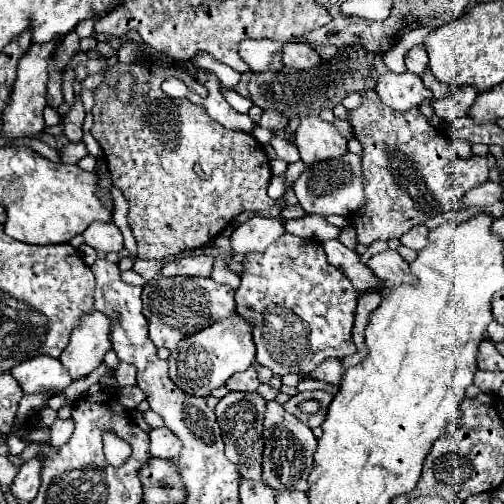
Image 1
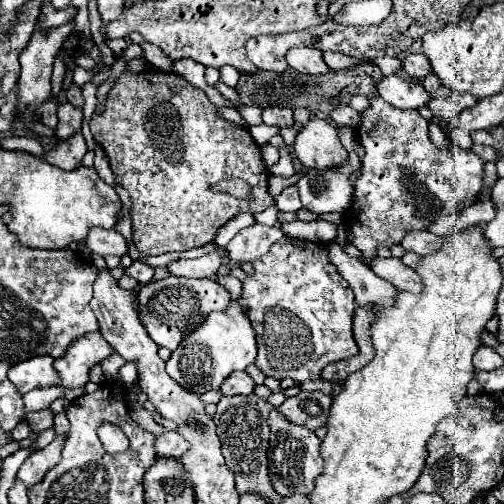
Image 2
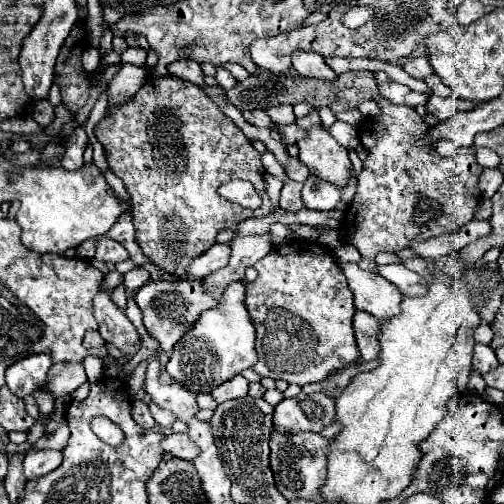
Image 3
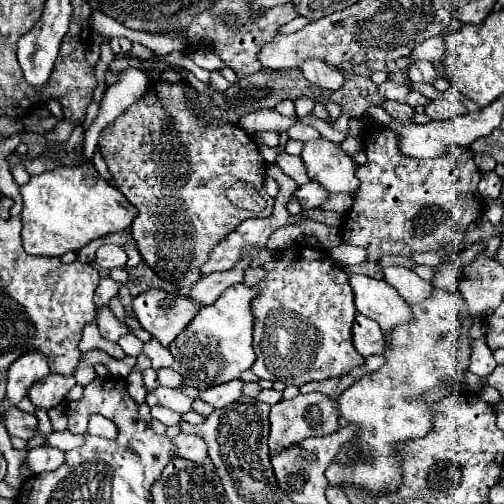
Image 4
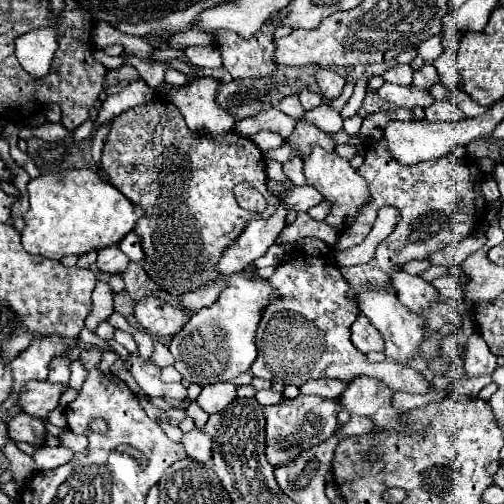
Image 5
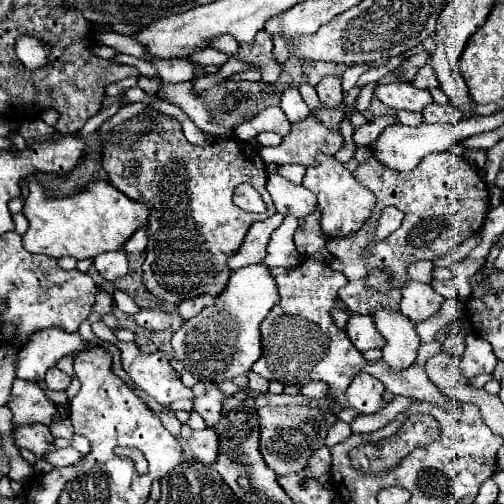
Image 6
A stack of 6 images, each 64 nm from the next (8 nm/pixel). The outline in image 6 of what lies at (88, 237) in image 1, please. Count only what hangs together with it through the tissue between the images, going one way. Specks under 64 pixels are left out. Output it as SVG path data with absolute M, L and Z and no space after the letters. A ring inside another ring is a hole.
M116 250L116 252L104 252L104 254L98 254L94 258L94 266L96 270L106 278L106 280L116 280L116 278L122 278L126 276L128 272L128 258L122 250Z

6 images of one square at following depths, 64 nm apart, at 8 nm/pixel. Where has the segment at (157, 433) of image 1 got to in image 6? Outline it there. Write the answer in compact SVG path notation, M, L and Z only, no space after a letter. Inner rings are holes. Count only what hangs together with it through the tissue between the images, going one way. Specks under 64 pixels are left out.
M212 428L194 430L186 442L196 460L204 464L210 464L212 460L216 460L216 432L212 432Z

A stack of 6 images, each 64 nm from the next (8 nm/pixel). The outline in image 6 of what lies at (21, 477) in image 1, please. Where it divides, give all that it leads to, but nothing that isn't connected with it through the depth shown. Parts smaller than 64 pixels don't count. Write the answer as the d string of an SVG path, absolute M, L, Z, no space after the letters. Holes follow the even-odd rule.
M72 446L70 448L56 448L52 452L46 452L42 456L42 460L46 460L52 466L70 466L76 464L76 460L80 460L80 452L76 452Z

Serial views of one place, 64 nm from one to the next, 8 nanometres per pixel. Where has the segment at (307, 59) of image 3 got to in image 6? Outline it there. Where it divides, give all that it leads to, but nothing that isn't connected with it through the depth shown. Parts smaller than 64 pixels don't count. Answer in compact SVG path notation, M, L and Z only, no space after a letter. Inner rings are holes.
M324 76L318 84L318 96L322 100L322 108L338 108L342 102L342 78L340 76Z

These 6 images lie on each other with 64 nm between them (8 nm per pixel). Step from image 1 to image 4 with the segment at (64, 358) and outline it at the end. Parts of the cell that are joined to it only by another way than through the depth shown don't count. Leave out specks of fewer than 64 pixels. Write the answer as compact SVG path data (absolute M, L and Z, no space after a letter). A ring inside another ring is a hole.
M50 372L46 380L40 380L40 384L32 386L32 392L28 392L28 396L36 404L36 408L54 408L64 400L64 396L72 390L74 384L76 384L74 374L64 376Z

